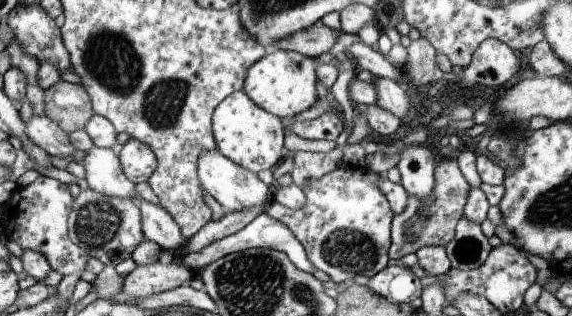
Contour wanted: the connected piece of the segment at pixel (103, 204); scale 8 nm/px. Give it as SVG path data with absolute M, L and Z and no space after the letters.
M92 188L82 189L78 197L73 199L72 211L68 216L68 235L70 241L83 249L90 258L99 259L105 266L117 266L122 261L130 259L136 247L144 240L142 212L137 203L128 201L128 199L108 197Z

